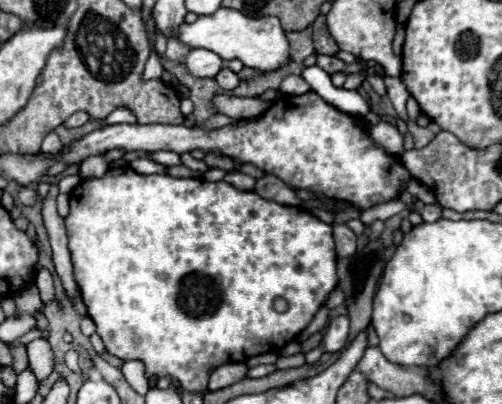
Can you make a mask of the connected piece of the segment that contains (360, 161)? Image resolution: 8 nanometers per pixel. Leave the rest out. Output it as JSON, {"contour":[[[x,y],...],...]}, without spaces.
{"contour":[[[309,90],[299,96],[283,94],[271,102],[271,108],[253,120],[239,120],[217,130],[203,130],[199,126],[169,126],[169,124],[113,124],[99,128],[65,148],[61,160],[81,162],[91,154],[101,154],[113,148],[131,150],[171,150],[177,154],[191,152],[195,148],[229,156],[241,164],[253,164],[265,174],[273,174],[293,190],[309,190],[317,200],[331,198],[341,200],[359,210],[389,202],[405,190],[413,178],[403,162],[389,154],[385,148],[375,146],[365,120],[351,116],[327,104],[317,92]]]}

